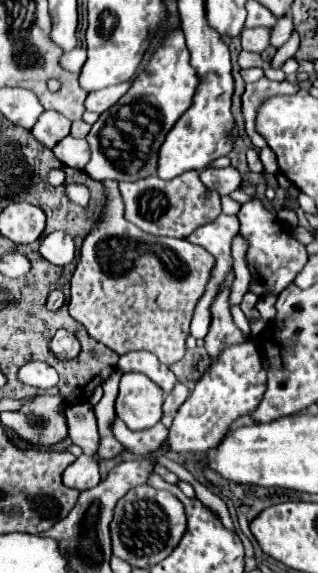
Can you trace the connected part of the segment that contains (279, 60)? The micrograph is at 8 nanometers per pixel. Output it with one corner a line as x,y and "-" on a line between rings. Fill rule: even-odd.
293,31
288,41
276,51
276,55
274,55
274,59
272,59
272,67
274,67
274,69
282,67
282,63
284,63
286,59
294,57
294,53
298,51
298,47
300,47
300,37
296,37
296,31

